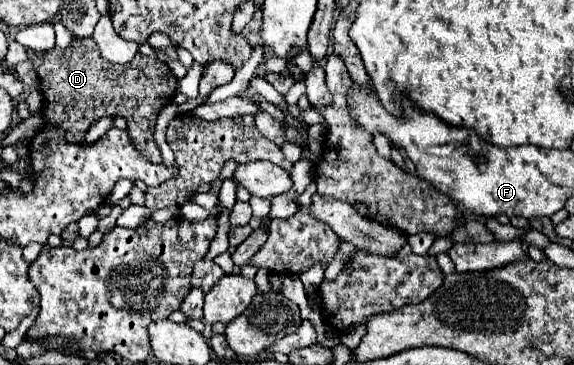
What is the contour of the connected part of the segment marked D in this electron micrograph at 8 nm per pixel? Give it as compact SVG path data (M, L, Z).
M92 38L74 40L68 48L52 48L48 52L28 50L30 62L40 80L40 92L44 96L42 118L46 124L60 126L66 132L66 140L80 144L90 124L104 116L124 116L128 132L138 150L152 162L160 162L160 150L152 138L158 112L174 100L178 80L170 68L158 58L136 54L128 64L112 64L100 56Z

